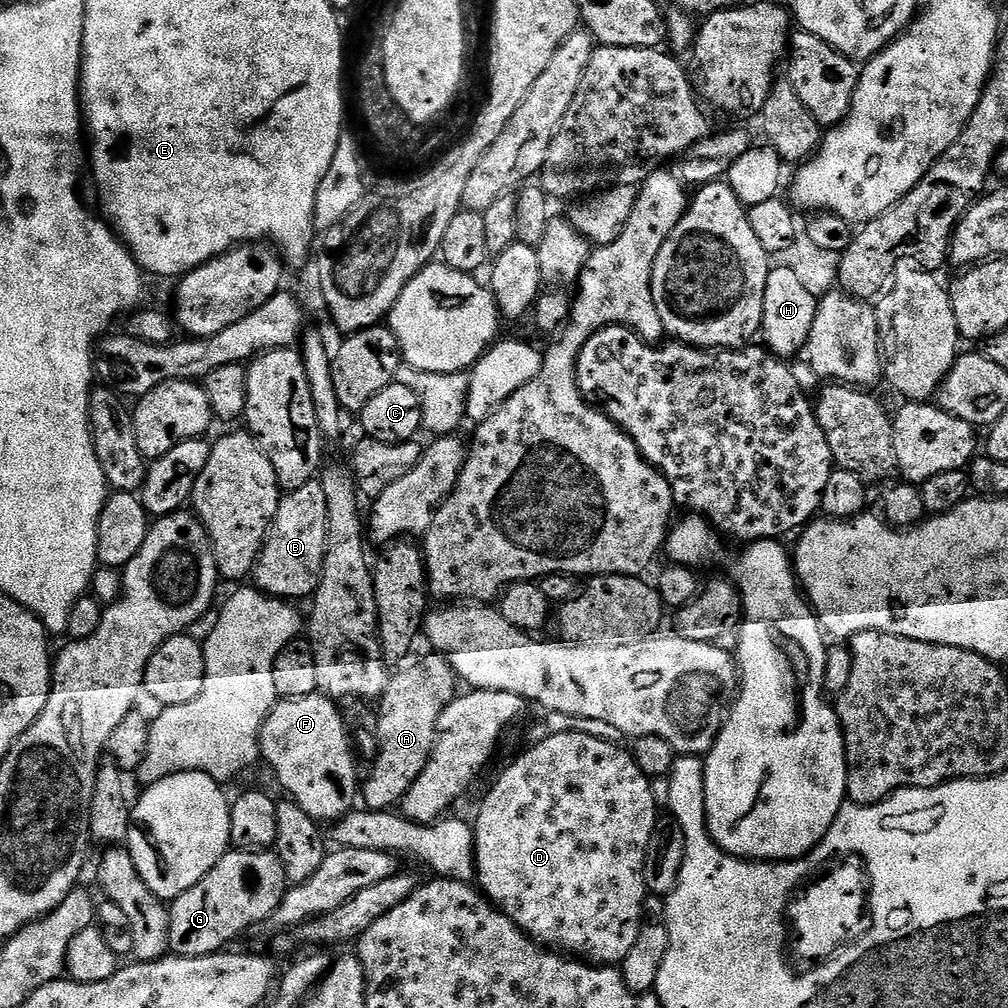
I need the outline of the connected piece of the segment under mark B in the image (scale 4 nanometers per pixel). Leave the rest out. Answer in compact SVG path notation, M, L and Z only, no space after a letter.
M313 478L301 488L291 489L281 499L278 514L268 527L264 549L252 568L251 583L259 591L288 602L311 597L320 580L326 546L326 494L319 479Z

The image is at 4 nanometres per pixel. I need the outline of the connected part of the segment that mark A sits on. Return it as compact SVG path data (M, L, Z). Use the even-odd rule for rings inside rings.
M428 654L421 664L408 668L391 677L384 695L379 697L377 730L374 740L380 743L376 761L368 781L362 784L362 804L373 812L395 809L422 772L428 755L432 752L432 741L436 736L436 723L442 710L451 702L454 673L447 660L439 654Z

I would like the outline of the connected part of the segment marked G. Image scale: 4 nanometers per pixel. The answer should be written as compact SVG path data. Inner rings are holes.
M229 850L225 852L216 865L212 867L202 879L194 886L190 886L190 890L186 890L175 900L171 901L168 908L168 950L174 956L213 956L216 952L227 949L231 940L236 940L243 934L247 928L252 928L255 924L263 925L268 917L274 914L274 910L278 910L278 906L282 902L282 898L289 890L289 882L286 878L286 870L282 870L282 862L276 857L275 851L272 850Z

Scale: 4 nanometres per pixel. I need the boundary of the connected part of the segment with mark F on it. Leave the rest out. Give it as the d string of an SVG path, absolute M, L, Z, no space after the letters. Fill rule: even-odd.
M313 694L294 698L281 699L273 703L268 717L259 732L259 755L262 760L276 771L276 780L285 788L287 795L310 814L310 818L317 822L335 822L353 811L358 800L358 780L356 784L356 760L352 757L352 748L344 737L346 720L340 717L337 701L329 700L323 694Z

